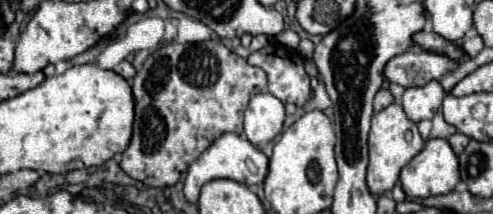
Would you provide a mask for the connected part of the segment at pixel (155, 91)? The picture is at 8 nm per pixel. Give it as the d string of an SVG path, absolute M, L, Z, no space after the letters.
M207 40L199 44L179 44L171 42L153 52L137 70L133 82L133 100L135 100L135 122L133 136L127 150L121 154L121 170L131 178L151 186L167 188L173 186L181 172L195 162L205 148L209 148L225 132L243 132L243 112L253 94L267 92L267 74L247 64L241 56L231 52L221 40Z

